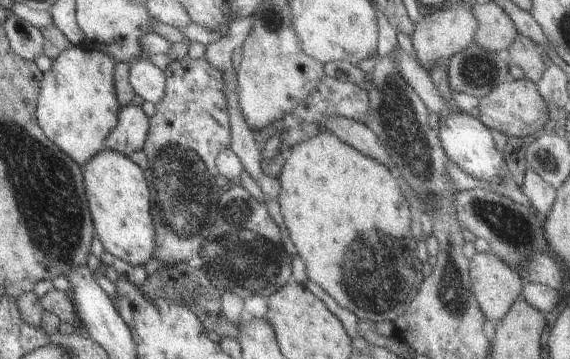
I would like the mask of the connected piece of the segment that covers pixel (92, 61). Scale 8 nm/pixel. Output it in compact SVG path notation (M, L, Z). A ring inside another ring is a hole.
M73 45L52 59L52 62L52 68L47 73L43 73L44 78L39 86L35 119L42 127L44 135L52 139L52 143L60 151L68 155L79 167L84 166L92 157L103 151L106 137L118 122L120 106L115 97L113 83L113 72L117 62L103 51L86 51Z

